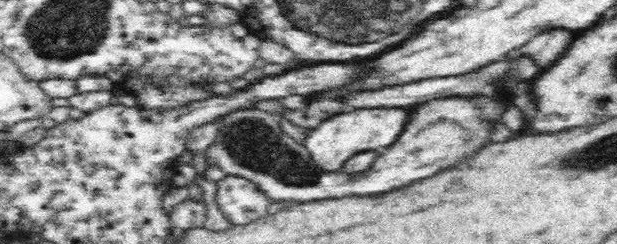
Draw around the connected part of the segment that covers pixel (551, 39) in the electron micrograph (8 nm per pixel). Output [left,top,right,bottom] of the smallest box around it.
[516,30,574,68]

